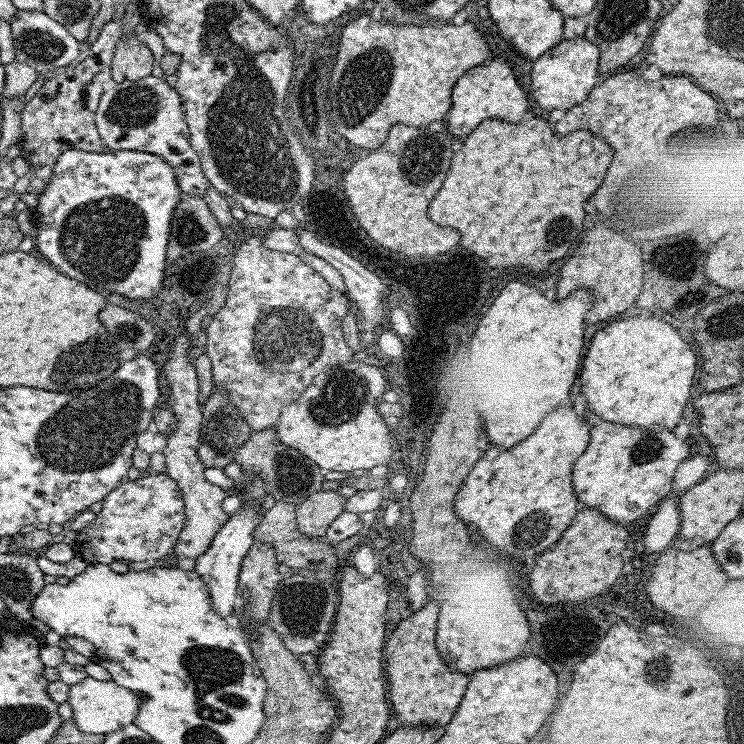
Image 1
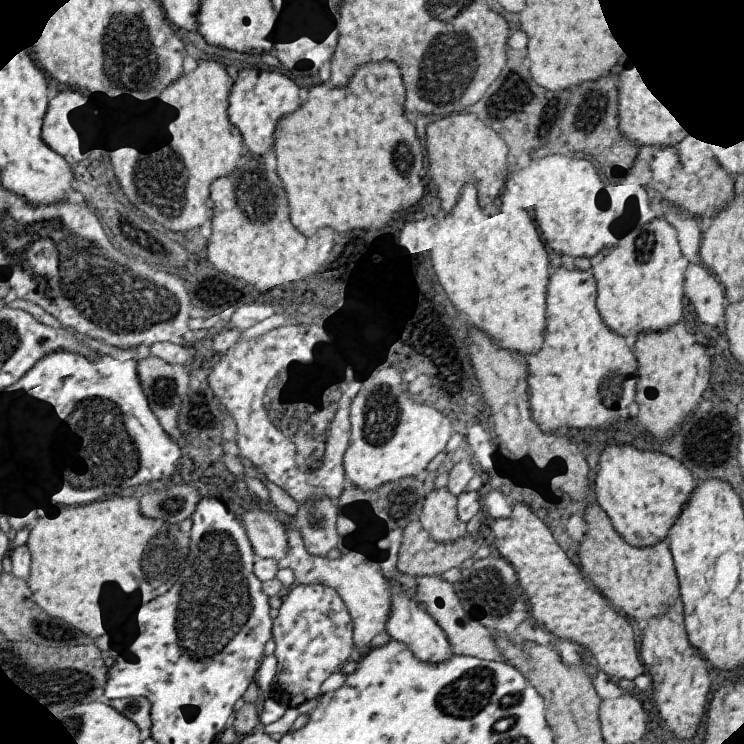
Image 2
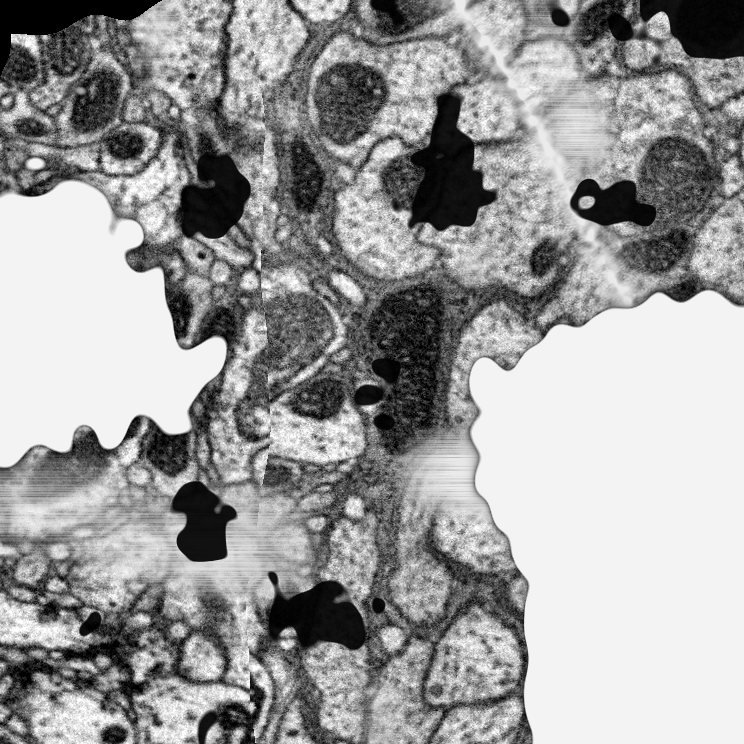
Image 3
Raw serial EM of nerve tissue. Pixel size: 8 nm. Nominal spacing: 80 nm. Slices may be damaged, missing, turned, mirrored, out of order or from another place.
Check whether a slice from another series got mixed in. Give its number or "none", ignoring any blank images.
none

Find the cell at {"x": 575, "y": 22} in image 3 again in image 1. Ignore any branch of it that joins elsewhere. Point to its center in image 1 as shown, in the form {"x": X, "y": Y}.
{"x": 624, "y": 13}

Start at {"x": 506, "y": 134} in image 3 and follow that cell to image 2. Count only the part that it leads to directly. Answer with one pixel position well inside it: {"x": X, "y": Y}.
{"x": 258, "y": 100}

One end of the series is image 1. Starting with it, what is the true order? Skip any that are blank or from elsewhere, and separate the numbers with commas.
1, 2, 3

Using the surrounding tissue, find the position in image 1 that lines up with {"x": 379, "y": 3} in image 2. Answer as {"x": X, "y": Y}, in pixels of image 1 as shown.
{"x": 638, "y": 107}

